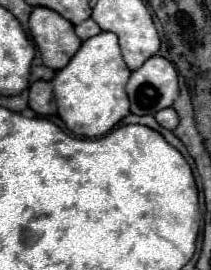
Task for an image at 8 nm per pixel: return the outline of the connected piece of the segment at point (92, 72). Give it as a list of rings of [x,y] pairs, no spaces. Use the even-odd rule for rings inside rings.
[[[101,31],[99,35],[85,39],[69,63],[53,77],[59,117],[67,129],[79,137],[101,137],[111,131],[123,117],[129,115],[129,97],[125,93],[129,75],[131,71],[121,57],[115,33]]]

